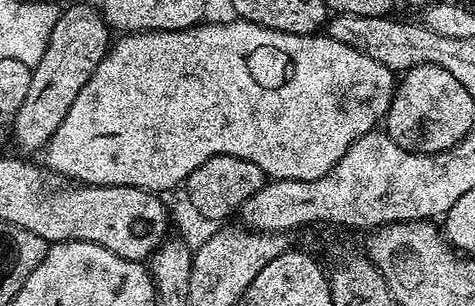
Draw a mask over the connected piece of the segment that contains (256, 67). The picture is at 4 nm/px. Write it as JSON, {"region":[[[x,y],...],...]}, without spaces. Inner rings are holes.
{"region":[[[231,18],[225,24],[208,24],[209,22],[201,22],[188,29],[178,29],[173,32],[134,32],[124,34],[119,37],[120,41],[113,43],[108,49],[108,53],[102,58],[102,62],[94,70],[94,74],[90,74],[90,82],[86,82],[86,86],[82,86],[82,90],[78,90],[78,98],[74,98],[74,102],[70,105],[70,110],[66,114],[66,118],[62,122],[62,126],[58,126],[58,130],[54,130],[54,134],[48,139],[46,145],[46,153],[48,152],[48,164],[60,176],[69,176],[69,181],[79,182],[80,184],[105,184],[106,186],[126,186],[127,188],[144,188],[147,192],[157,194],[165,194],[171,188],[176,188],[187,181],[190,174],[194,174],[194,170],[198,170],[198,166],[202,166],[202,162],[206,162],[215,156],[233,156],[234,158],[242,158],[246,162],[254,162],[254,166],[258,166],[263,170],[265,177],[272,180],[313,180],[314,178],[322,178],[329,170],[338,162],[338,158],[342,158],[342,154],[346,154],[346,150],[350,150],[350,146],[358,138],[362,138],[362,134],[373,131],[377,127],[376,124],[385,119],[388,115],[388,107],[392,101],[392,93],[396,90],[397,81],[394,79],[394,73],[386,66],[382,66],[382,62],[374,62],[374,58],[370,58],[366,54],[362,54],[358,50],[354,50],[350,46],[342,46],[342,42],[334,42],[327,34],[313,34],[310,36],[295,36],[289,32],[279,32],[278,30],[270,30],[263,28],[257,24],[252,24],[249,20],[241,20],[239,18]]]}

